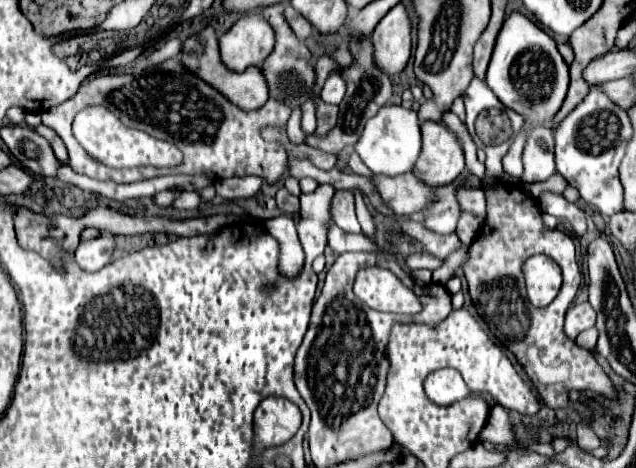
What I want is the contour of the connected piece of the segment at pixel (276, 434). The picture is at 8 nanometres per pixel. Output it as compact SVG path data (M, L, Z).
M282 396L264 398L254 412L254 432L256 448L278 446L290 440L300 428L302 414L296 404L284 400Z

